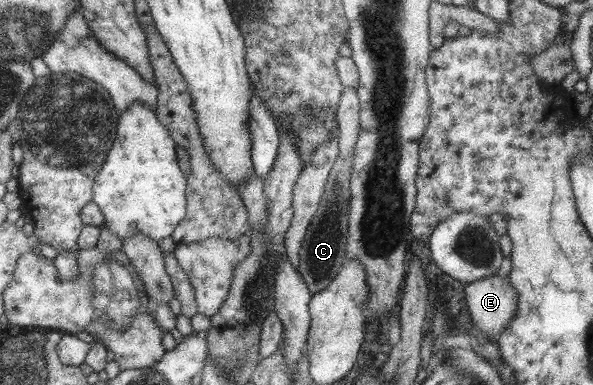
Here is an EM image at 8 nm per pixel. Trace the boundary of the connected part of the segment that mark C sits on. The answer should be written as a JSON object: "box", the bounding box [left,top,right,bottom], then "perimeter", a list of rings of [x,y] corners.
{"box":[299,155,352,296],"perimeter":[[[352,155],[346,160],[337,158],[328,173],[319,197],[315,213],[312,215],[305,237],[299,249],[299,274],[305,282],[311,296],[323,291],[329,282],[335,279],[339,268],[345,260],[345,244],[347,244],[347,226],[349,211],[349,180],[352,166]]]}

